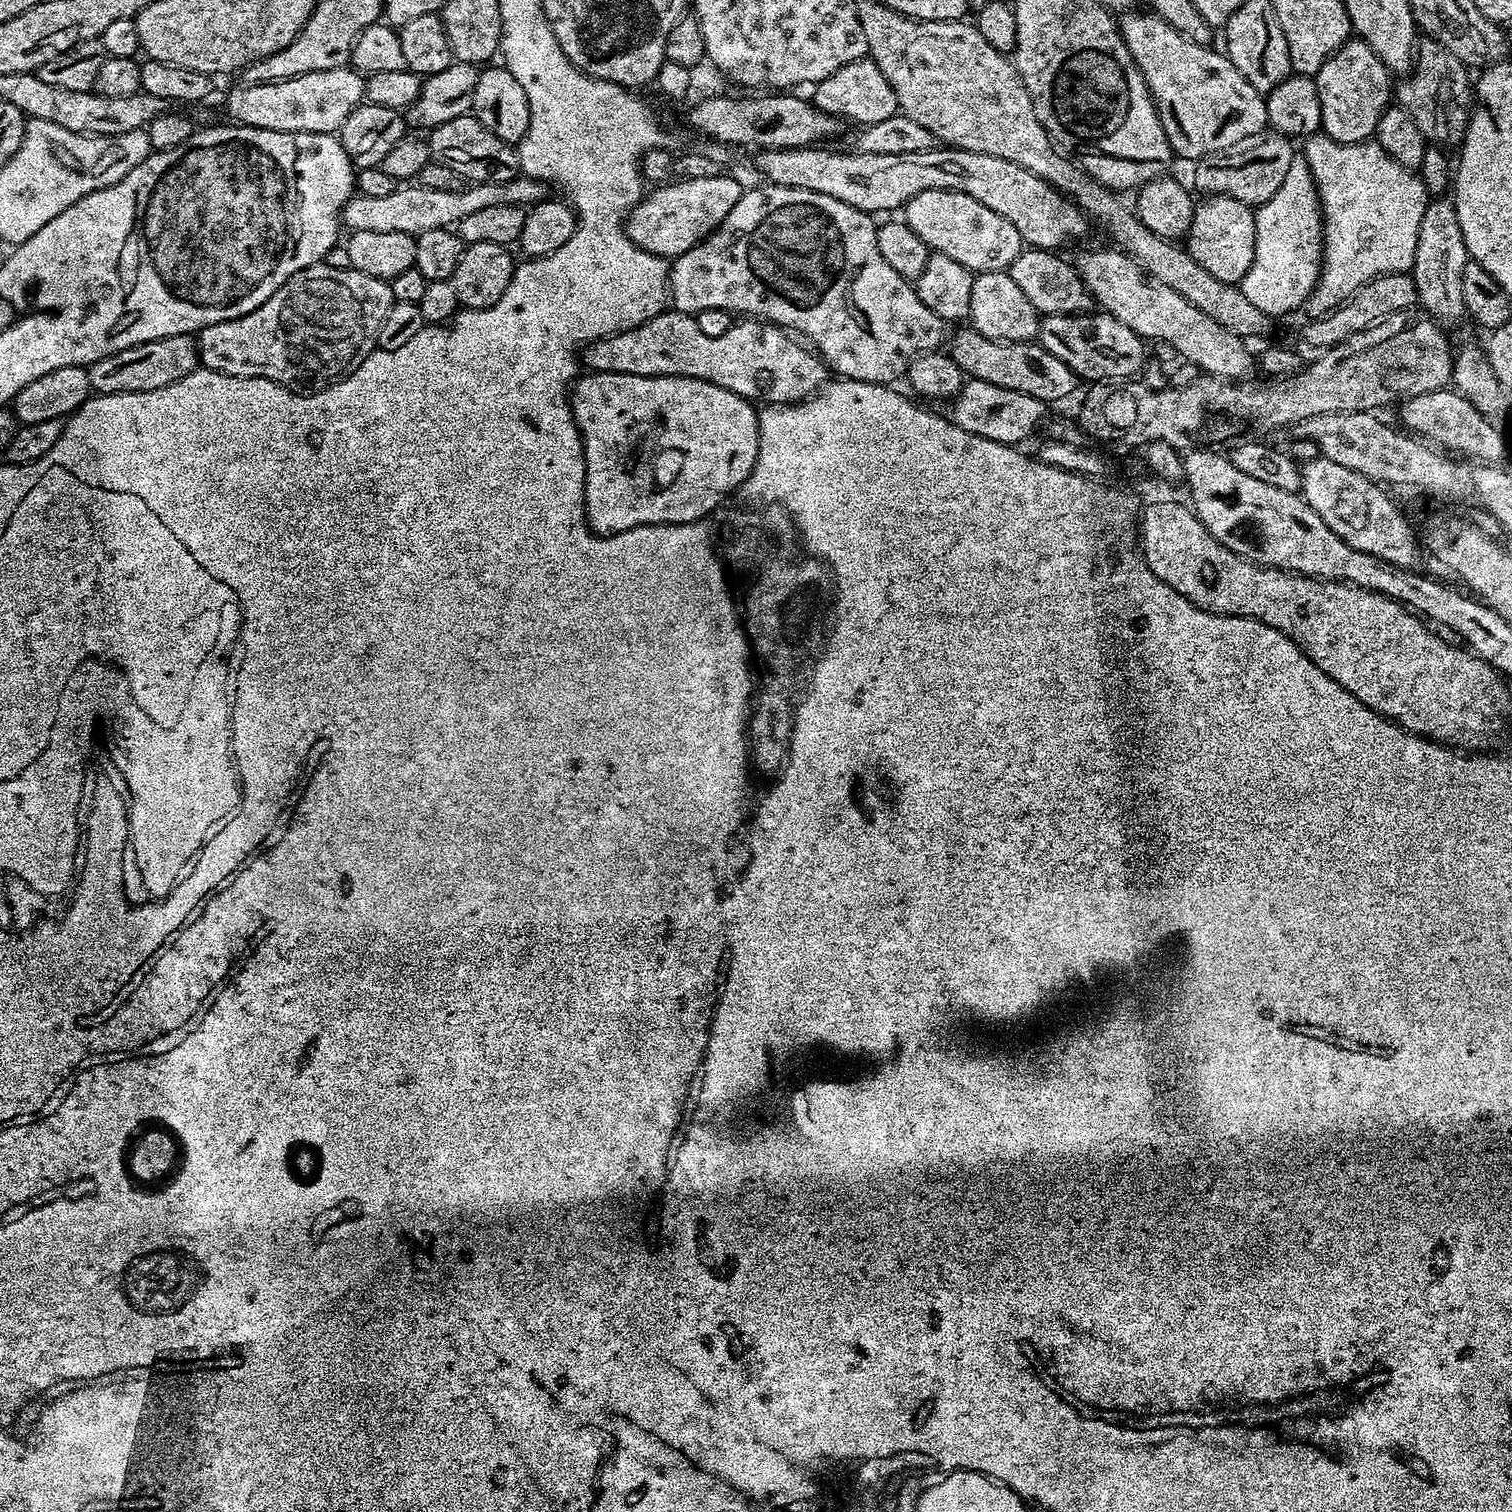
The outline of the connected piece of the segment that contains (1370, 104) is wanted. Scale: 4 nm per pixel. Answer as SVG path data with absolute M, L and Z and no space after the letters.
M1352 38L1333 53L1314 75L1318 101L1321 102L1323 135L1343 144L1357 144L1375 133L1378 118L1390 104L1393 81L1388 68L1364 40Z

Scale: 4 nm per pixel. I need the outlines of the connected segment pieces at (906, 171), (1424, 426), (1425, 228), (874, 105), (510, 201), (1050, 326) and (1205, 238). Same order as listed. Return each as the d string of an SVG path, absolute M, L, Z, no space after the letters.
M937 146L918 153L896 154L862 153L855 150L831 152L828 148L831 147L769 148L761 151L759 153L761 156L755 157L754 163L773 184L784 184L787 188L805 188L822 194L830 194L830 198L838 198L838 202L846 202L851 208L857 208L869 214L892 212L895 208L896 211L903 209L909 200L926 190L950 190L966 194L982 202L982 206L990 206L990 210L1002 214L1002 218L1006 218L1016 227L1021 241L1034 248L1060 250L1063 244L1072 244L1075 240L1082 239L1088 232L1089 217L1081 212L1075 200L1066 198L1063 192L1057 192L1051 184L1006 158L951 146Z
M1455 389L1432 391L1430 394L1420 394L1416 398L1401 403L1401 425L1411 433L1438 445L1452 454L1481 461L1483 463L1501 463L1506 454L1506 442L1502 431L1497 425L1489 422L1484 415L1479 414L1463 395Z
M1436 198L1429 203L1418 230L1416 253L1412 263L1411 277L1416 286L1419 303L1432 316L1440 320L1465 319L1464 271L1470 262L1462 230L1458 226L1456 205L1451 199Z
M871 58L855 60L834 70L832 76L815 85L813 92L816 93L811 93L810 99L816 107L835 116L843 116L845 121L852 123L853 120L856 126L883 122L897 115L900 108L896 92L886 78L886 74L882 74L880 67Z
M523 174L512 180L498 184L475 183L454 191L442 191L437 188L426 188L419 184L393 187L390 194L381 194L379 198L370 198L354 194L346 202L342 213L343 227L352 232L358 230L390 230L417 236L426 230L453 227L462 218L474 214L487 206L519 205L533 206L547 199L548 186L541 180L536 180Z
M1103 310L1071 316L1044 316L1040 322L1038 342L1050 350L1050 354L1069 364L1076 371L1077 377L1084 379L1085 376L1092 382L1120 382L1125 378L1139 377L1146 362L1145 341L1131 335L1128 328L1118 322L1118 318Z
M1208 196L1205 199L1205 204L1202 202L1196 204L1196 213L1194 214L1194 218L1192 219L1192 226L1188 231L1188 235L1186 237L1186 251L1189 252L1190 255L1198 262L1198 266L1202 266L1206 270L1210 270L1210 274L1214 274L1214 278L1218 278L1223 282L1223 284L1235 284L1239 285L1240 280L1243 279L1245 275L1247 275L1250 270L1252 263L1254 262L1254 250L1256 246L1256 214L1255 211L1249 205L1243 204L1242 202L1238 202L1234 198L1230 198L1229 196Z

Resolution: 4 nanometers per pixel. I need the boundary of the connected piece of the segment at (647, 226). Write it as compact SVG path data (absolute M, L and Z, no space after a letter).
M717 174L714 177L704 178L676 178L666 184L653 187L653 192L641 195L638 203L632 207L626 221L628 237L642 250L646 250L655 256L675 258L686 254L700 241L705 240L715 228L724 221L726 214L734 210L738 198L742 195L742 189L731 174Z

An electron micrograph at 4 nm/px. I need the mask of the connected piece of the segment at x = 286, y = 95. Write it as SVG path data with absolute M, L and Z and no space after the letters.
M345 66L295 76L289 80L270 80L267 84L244 84L228 96L229 121L275 132L335 133L346 118L365 99L365 77Z

